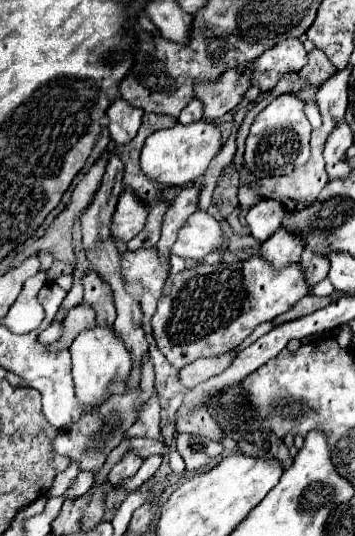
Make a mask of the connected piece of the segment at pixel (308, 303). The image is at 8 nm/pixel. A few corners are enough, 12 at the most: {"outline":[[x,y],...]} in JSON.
{"outline":[[312,294],[300,298],[296,306],[280,314],[278,324],[312,314],[330,304],[330,298],[318,298]]}

